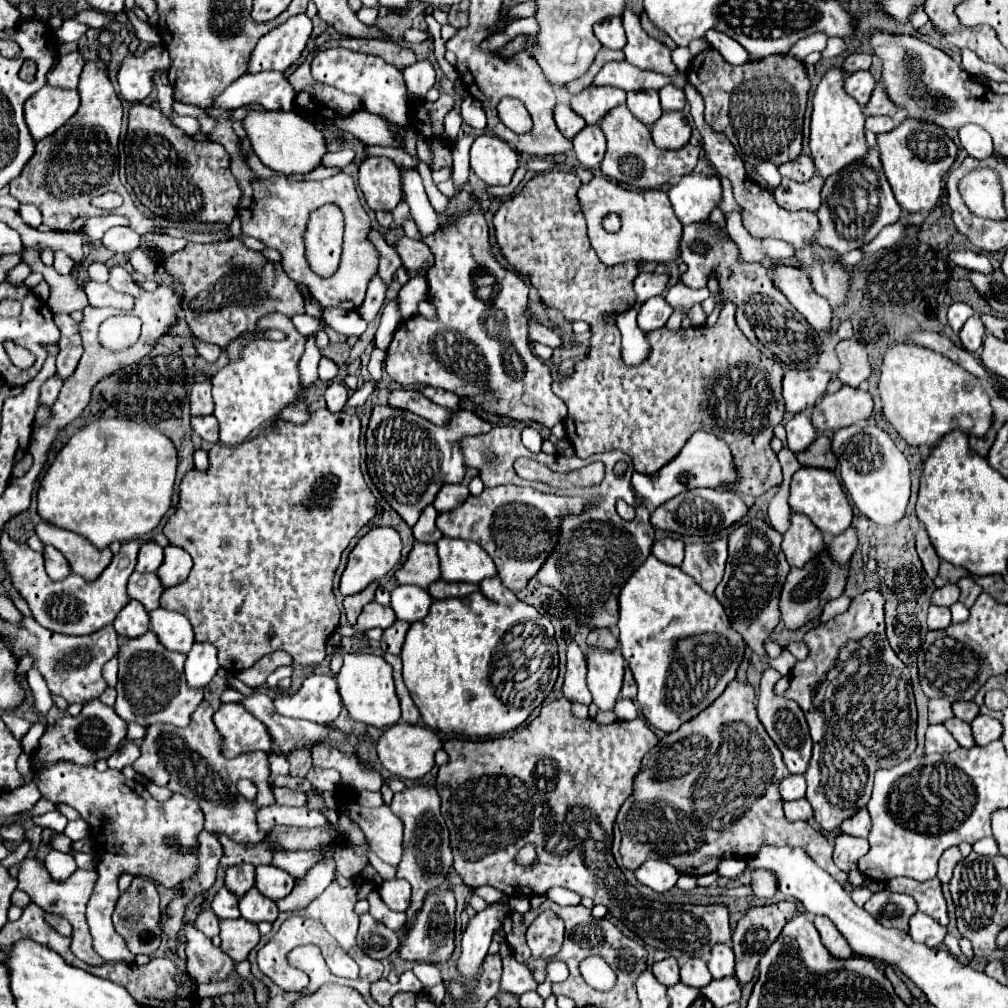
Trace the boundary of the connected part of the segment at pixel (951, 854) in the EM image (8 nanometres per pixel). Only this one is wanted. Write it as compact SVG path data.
M949 847L949 849L941 855L937 877L939 877L939 881L941 881L943 885L951 881L951 877L953 877L953 869L955 869L955 865L959 863L959 859L961 859L961 851L959 851L959 847Z

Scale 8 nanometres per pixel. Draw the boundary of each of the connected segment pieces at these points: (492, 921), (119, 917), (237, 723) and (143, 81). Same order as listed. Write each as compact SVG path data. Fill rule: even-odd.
M495 903L469 921L461 939L461 957L457 959L457 971L465 983L477 979L481 961L487 955L493 933L501 927L501 921L507 915L507 907L507 903Z
M135 877L133 883L125 893L119 895L115 911L113 911L113 925L115 930L129 945L129 951L135 955L153 955L161 941L163 941L163 931L159 927L161 919L161 907L159 907L159 895L157 887L153 881L147 877Z
M225 703L213 715L219 733L225 737L225 755L235 757L253 749L271 751L273 739L267 727L257 721L241 703Z
M151 47L145 55L129 55L117 75L123 99L131 103L141 103L153 89L153 73L169 69L169 53L159 47Z

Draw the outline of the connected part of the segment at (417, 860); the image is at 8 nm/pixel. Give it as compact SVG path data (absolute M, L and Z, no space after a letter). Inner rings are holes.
M409 785L401 793L395 793L391 801L391 811L403 821L403 859L397 865L397 879L405 879L413 887L411 907L407 911L409 921L417 915L417 909L421 907L421 901L425 899L425 893L441 887L447 879L447 869L453 865L453 853L449 849L449 831L445 825L445 819L441 817L441 797L435 789L435 785Z

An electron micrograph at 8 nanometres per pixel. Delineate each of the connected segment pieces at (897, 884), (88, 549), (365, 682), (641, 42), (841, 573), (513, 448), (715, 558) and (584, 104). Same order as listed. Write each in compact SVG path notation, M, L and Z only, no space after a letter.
M895 877L887 881L887 889L895 893L907 893L917 901L917 907L921 913L927 913L933 917L939 925L947 925L947 903L941 891L941 883L935 879L929 879L925 883L917 883L909 877Z
M39 521L35 525L35 533L45 545L53 545L55 549L59 549L69 561L71 569L77 575L85 577L87 581L93 581L95 577L99 577L113 557L109 549L97 549L85 537L45 521Z
M345 653L343 667L337 675L337 685L343 705L347 707L351 719L361 721L365 725L373 725L377 729L387 729L399 721L401 711L393 687L391 665L383 657L367 655L367 653Z
M625 7L623 15L623 27L627 35L627 45L623 49L625 61L633 63L639 69L649 69L649 71L659 71L659 73L673 73L675 85L685 87L685 79L677 77L677 67L671 61L671 51L667 45L659 43L657 39L649 37L639 23L639 17Z
M827 545L811 561L807 561L805 567L791 569L789 575L787 575L787 581L783 585L781 601L779 601L781 619L783 619L785 627L787 629L799 629L799 627L807 625L809 621L813 621L815 617L819 617L821 611L823 611L823 605L829 599L835 599L835 597L843 595L847 577L849 577L849 563L847 565L837 565L829 555Z
M507 427L507 429L491 429L489 433L485 435L479 435L479 437L469 437L463 441L463 453L465 453L465 465L467 467L475 467L475 469L481 469L479 475L483 479L483 483L487 487L493 487L493 485L507 485L507 483L513 483L513 485L525 485L526 481L521 479L513 464L517 458L525 453L529 453L525 449L525 445L521 443L521 433L515 429L515 427Z
M717 539L713 543L689 543L685 545L685 561L681 569L695 579L695 583L713 593L721 583L727 561L727 541Z
M589 85L587 89L571 97L571 109L575 109L589 125L599 123L605 113L621 103L625 103L625 91L617 87Z

